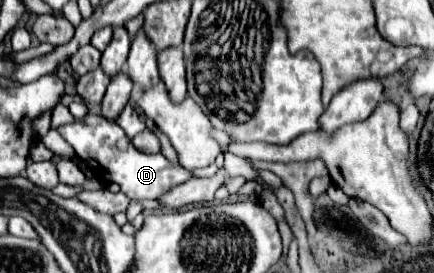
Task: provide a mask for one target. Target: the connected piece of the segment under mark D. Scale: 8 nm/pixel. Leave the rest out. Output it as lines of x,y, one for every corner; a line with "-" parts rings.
87,114
85,122
73,122
59,126
57,132
75,148
75,154
93,164
93,170
97,174
103,174
105,182
117,182
121,186
121,192
129,196
131,200
143,200
143,198
159,198
173,186
191,180
193,172
183,168
181,164
169,162
163,154
143,154
139,152
127,134
117,126
115,122
105,120
101,114

